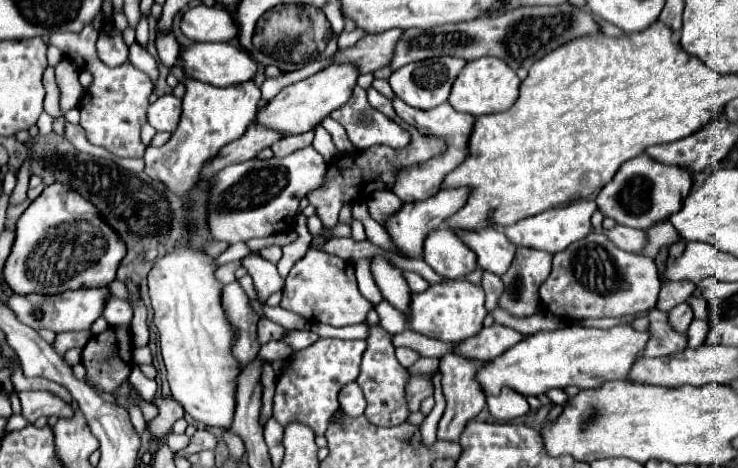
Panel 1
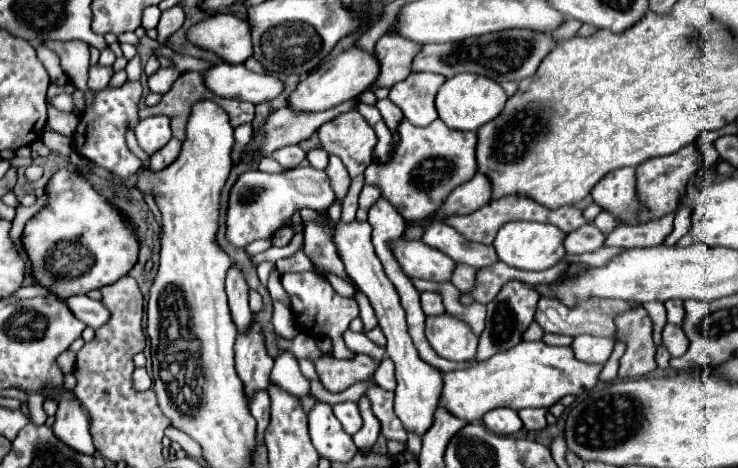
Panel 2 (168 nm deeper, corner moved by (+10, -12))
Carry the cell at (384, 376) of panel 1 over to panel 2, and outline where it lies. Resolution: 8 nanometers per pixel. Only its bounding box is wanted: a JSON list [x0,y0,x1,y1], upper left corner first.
[353,396,381,450]

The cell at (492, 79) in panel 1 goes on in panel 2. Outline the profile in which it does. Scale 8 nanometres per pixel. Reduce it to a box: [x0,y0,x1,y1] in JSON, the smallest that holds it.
[435,74,507,130]

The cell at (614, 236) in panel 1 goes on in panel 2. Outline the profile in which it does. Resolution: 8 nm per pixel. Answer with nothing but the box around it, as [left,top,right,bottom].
[565,224,605,254]

